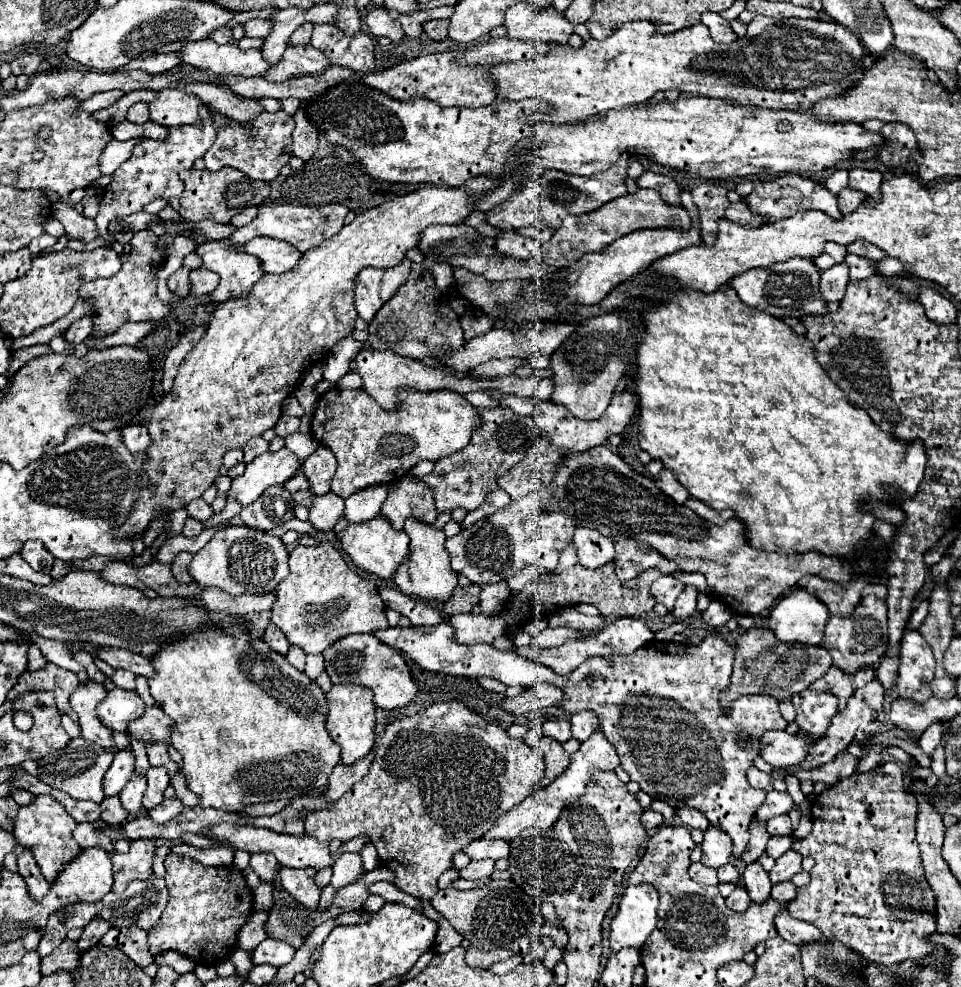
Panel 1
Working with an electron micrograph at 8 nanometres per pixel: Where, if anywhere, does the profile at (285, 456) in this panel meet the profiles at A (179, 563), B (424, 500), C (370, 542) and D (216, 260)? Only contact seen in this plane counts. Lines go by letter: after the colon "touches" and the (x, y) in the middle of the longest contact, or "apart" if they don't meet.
A: apart
B: apart
C: apart
D: apart

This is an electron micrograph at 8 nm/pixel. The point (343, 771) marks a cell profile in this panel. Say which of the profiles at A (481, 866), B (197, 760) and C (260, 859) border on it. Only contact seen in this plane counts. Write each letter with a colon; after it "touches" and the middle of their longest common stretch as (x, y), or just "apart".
A: apart
B: touches (330, 776)
C: apart

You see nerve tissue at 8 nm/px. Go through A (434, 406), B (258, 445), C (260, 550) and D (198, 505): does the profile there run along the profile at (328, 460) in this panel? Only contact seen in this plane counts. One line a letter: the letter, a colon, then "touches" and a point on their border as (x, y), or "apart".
A: touches (336, 463)
B: apart
C: apart
D: apart

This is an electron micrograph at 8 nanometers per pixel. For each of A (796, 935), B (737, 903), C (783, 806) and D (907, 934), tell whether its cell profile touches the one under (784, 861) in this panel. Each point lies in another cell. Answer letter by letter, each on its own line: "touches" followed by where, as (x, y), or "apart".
A: apart
B: apart
C: apart
D: touches (797, 851)

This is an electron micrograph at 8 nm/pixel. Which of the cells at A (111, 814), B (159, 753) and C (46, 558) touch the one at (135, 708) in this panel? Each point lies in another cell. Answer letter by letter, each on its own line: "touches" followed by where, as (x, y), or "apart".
A: apart
B: apart
C: apart

